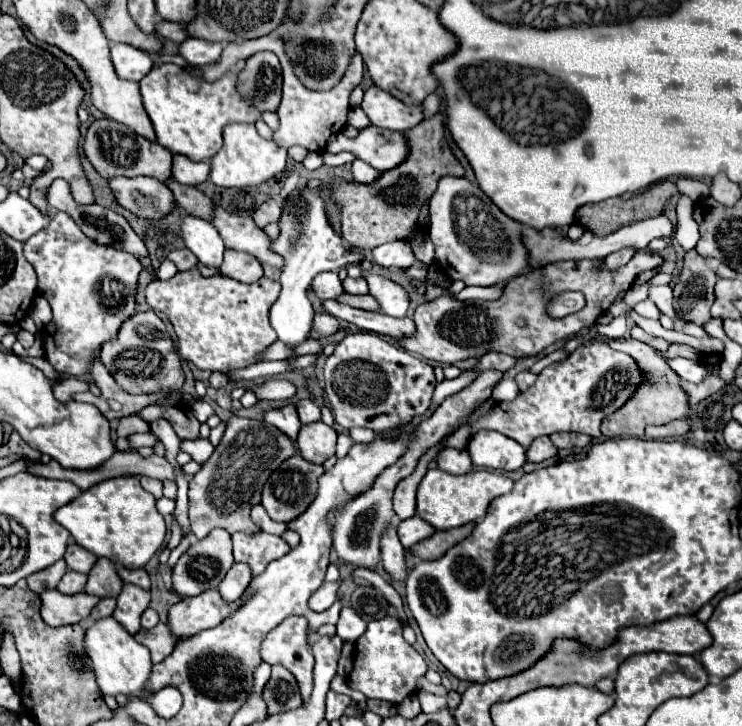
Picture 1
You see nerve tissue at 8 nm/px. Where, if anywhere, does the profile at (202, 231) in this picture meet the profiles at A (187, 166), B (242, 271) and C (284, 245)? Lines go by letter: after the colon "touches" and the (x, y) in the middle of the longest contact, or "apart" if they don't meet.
A: apart
B: touches (222, 257)
C: apart

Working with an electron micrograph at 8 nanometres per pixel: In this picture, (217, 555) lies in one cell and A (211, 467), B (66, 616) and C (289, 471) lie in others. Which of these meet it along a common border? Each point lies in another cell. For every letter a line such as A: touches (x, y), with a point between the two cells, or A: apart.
A: touches (212, 530)
B: apart
C: apart

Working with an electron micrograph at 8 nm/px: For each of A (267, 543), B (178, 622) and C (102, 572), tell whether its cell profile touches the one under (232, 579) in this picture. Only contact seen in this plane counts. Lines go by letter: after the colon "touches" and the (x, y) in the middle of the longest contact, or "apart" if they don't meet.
A: touches (247, 564)
B: touches (228, 600)
C: apart

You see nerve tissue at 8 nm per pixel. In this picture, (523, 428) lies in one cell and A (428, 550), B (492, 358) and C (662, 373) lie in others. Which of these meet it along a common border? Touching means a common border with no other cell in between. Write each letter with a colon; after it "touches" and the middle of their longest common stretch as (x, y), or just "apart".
A: apart
B: apart
C: touches (637, 387)

